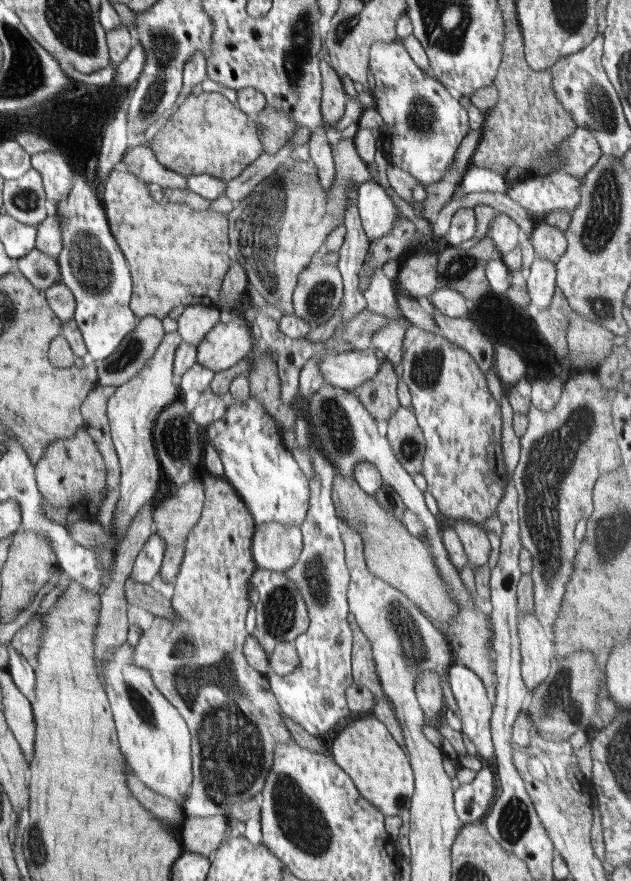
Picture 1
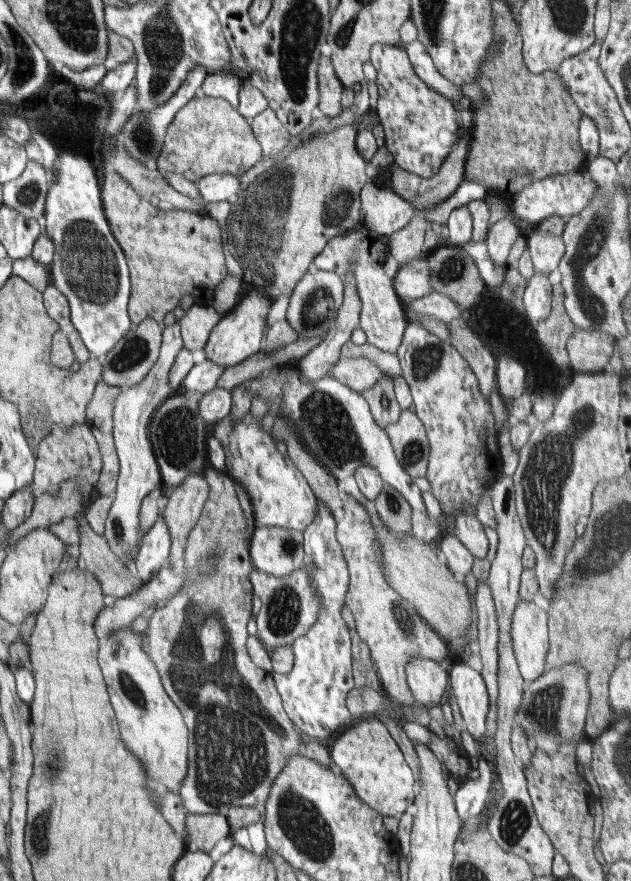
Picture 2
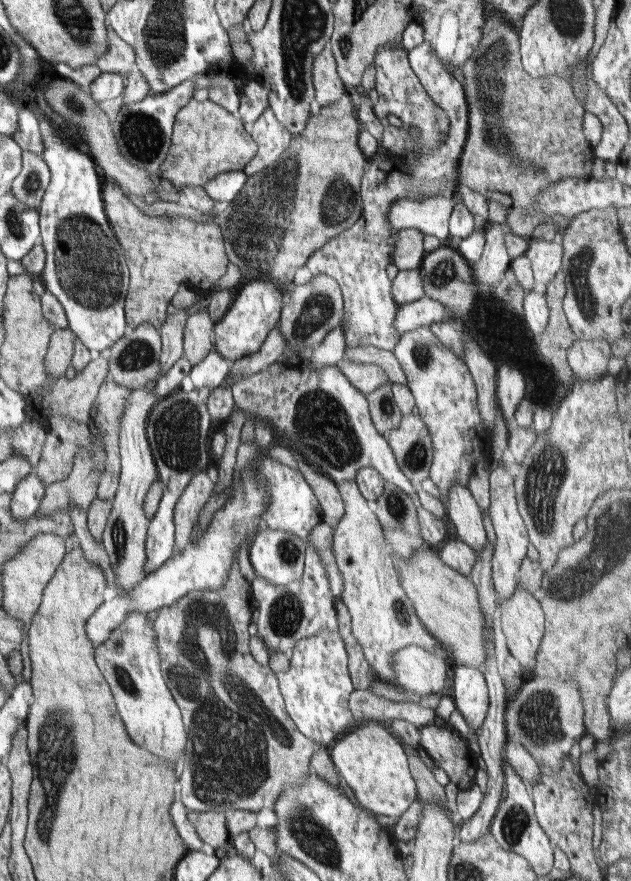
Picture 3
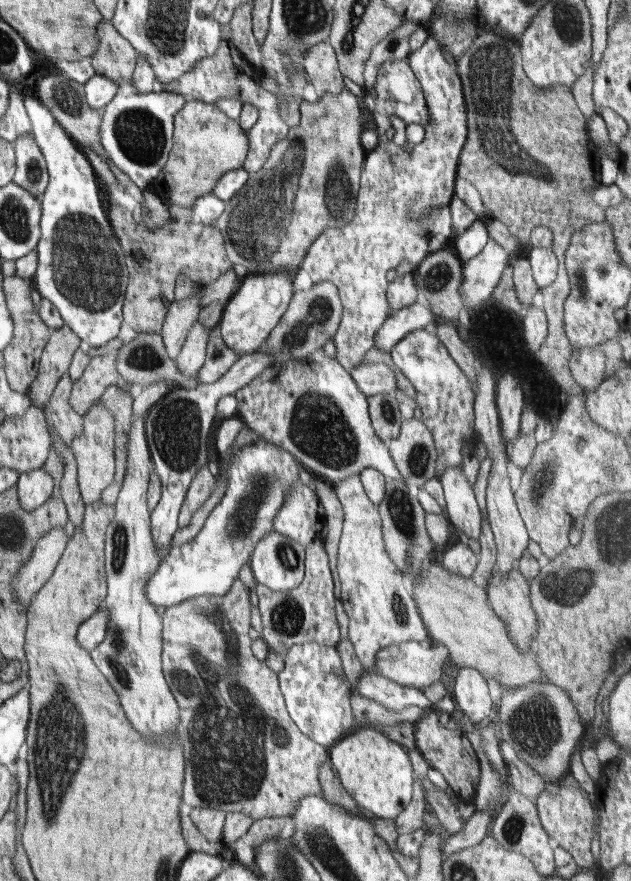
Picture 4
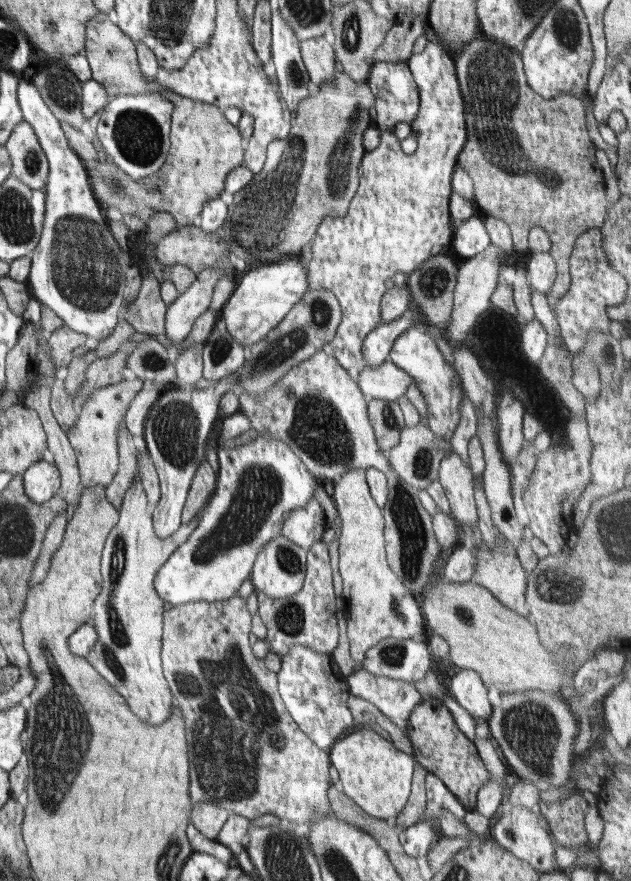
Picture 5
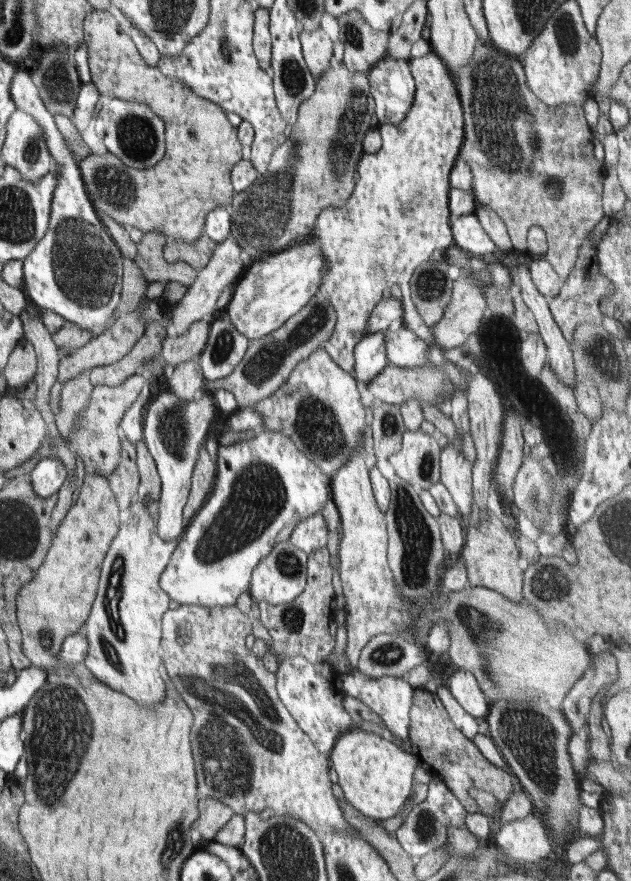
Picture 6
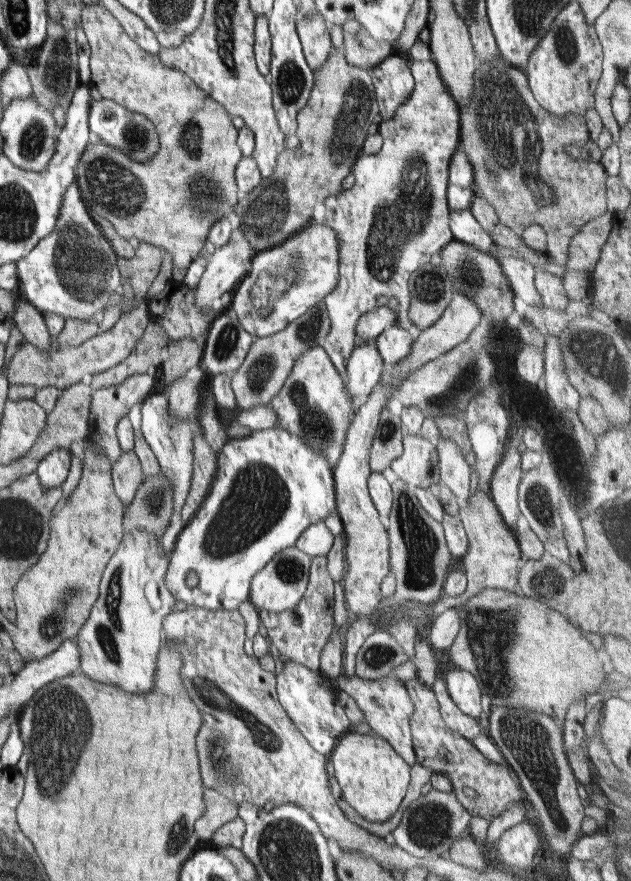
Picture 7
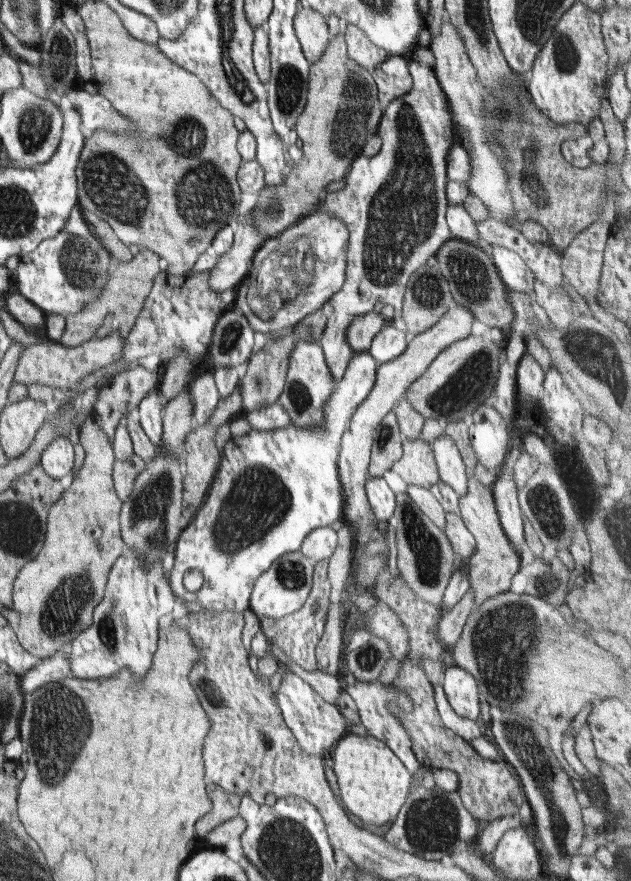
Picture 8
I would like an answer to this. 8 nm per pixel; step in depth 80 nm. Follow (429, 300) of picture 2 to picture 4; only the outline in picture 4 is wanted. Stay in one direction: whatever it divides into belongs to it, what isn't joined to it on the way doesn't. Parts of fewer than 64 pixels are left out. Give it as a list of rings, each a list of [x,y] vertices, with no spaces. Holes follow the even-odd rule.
[[[412,303],[403,310],[390,314],[384,324],[375,332],[374,349],[391,351],[406,334],[436,324],[436,316],[427,305]]]

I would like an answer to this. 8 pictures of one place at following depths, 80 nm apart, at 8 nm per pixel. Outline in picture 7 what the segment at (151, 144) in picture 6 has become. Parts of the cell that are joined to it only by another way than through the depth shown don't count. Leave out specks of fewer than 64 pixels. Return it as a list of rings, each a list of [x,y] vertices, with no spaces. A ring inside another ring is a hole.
[[[102,97],[100,100],[92,98],[90,110],[88,110],[89,130],[97,134],[102,140],[106,141],[106,146],[112,146],[136,162],[142,162],[152,158],[158,150],[158,134],[150,118],[143,114],[132,112],[120,103]]]

